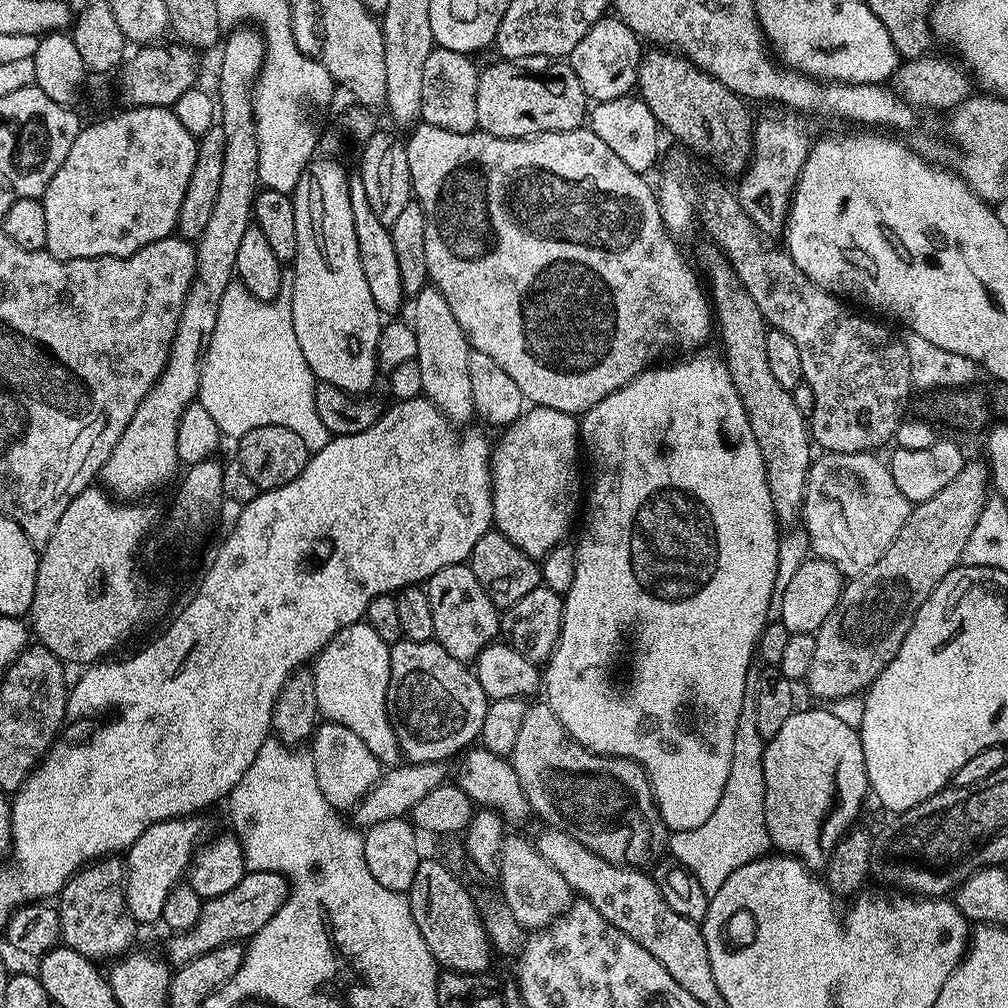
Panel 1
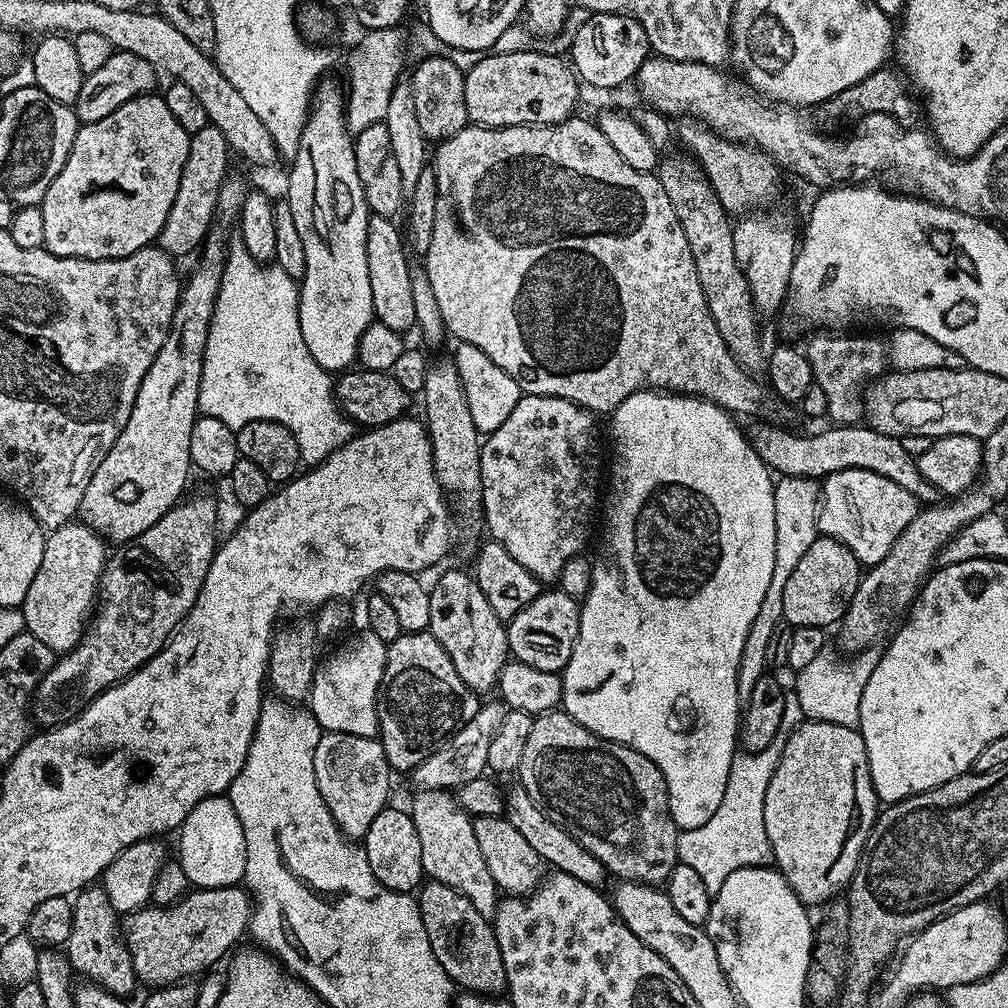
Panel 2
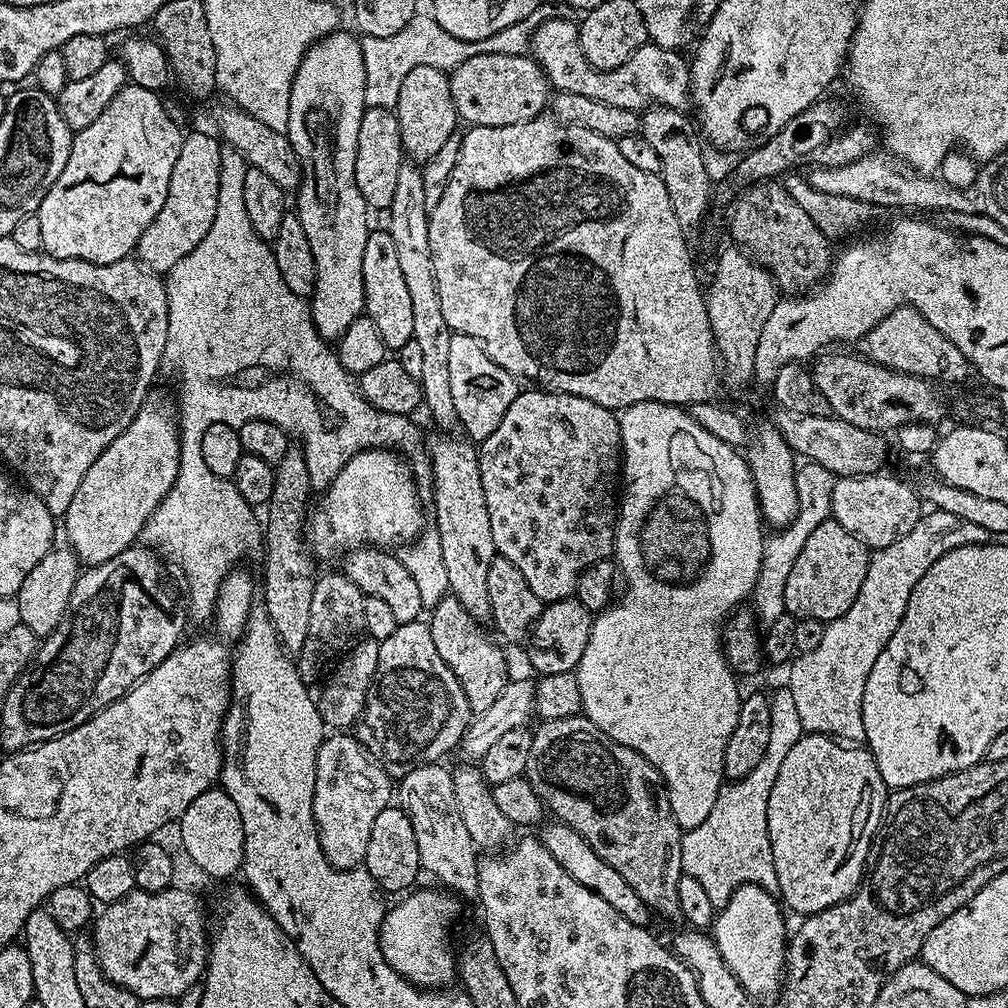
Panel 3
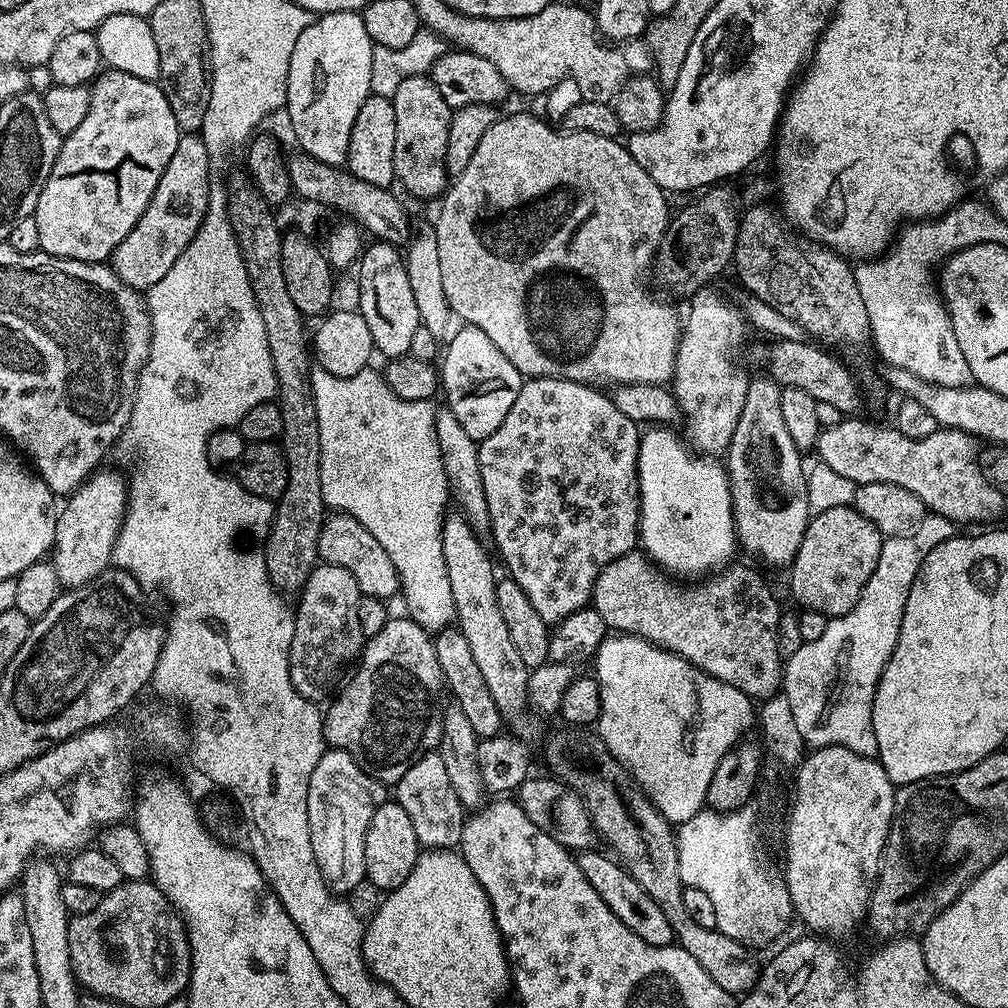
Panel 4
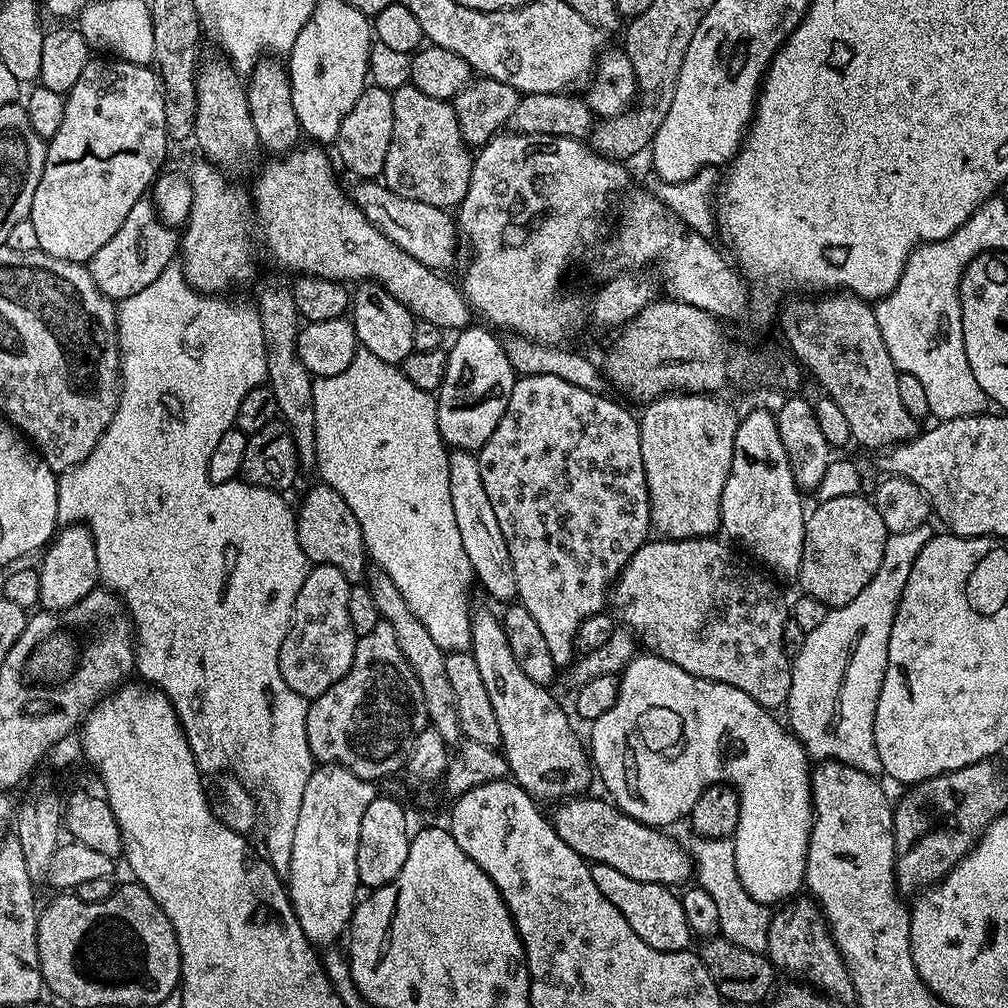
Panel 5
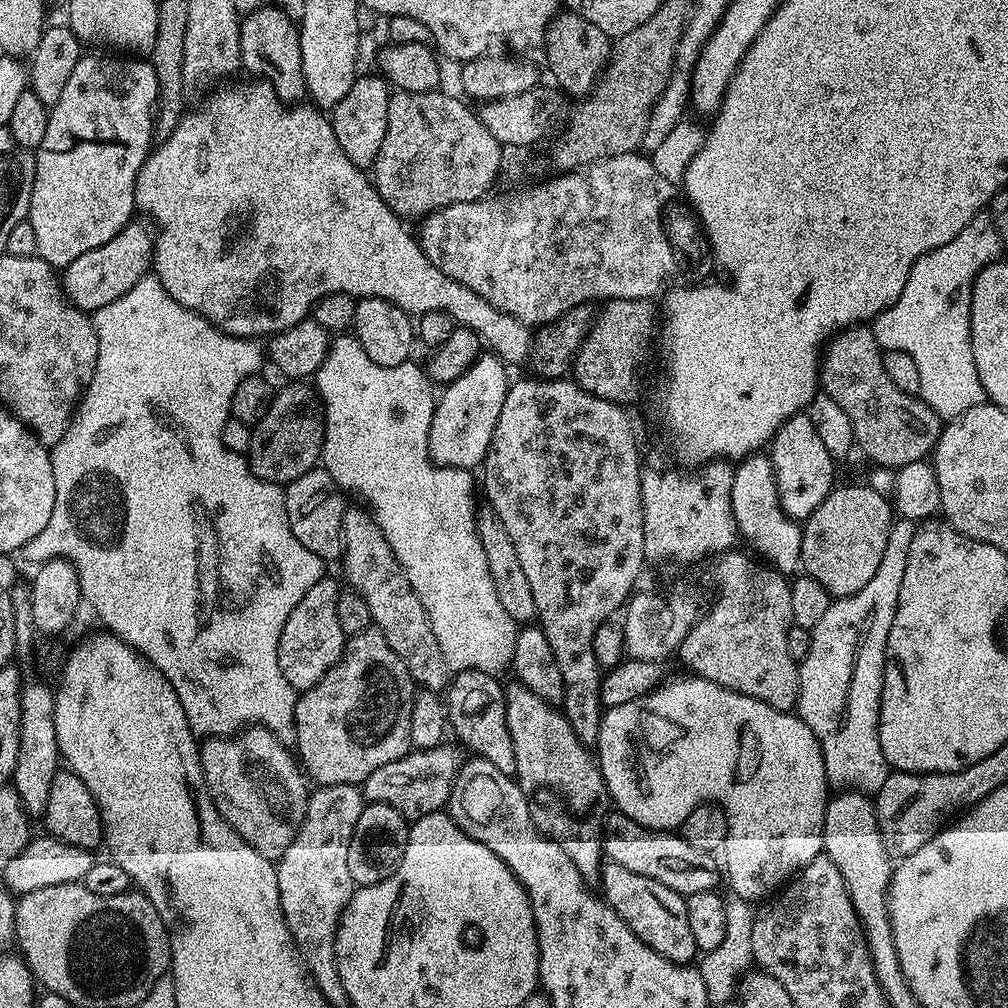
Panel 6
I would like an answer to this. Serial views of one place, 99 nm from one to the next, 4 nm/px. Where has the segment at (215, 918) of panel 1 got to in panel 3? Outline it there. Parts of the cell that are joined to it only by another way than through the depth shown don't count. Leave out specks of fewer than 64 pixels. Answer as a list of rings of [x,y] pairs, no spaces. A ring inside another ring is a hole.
[[[173,886],[161,892],[133,890],[113,904],[103,905],[90,932],[92,947],[110,982],[130,990],[142,1000],[176,1000],[183,992],[201,983],[208,967],[209,929],[204,929],[204,904],[192,892]]]

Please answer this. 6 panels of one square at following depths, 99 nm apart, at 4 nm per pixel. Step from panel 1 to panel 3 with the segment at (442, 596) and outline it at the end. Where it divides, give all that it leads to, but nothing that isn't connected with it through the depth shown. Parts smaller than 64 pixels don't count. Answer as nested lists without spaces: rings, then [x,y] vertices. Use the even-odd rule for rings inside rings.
[[[451,594],[434,605],[430,616],[432,620],[427,621],[430,638],[434,638],[434,647],[442,657],[442,662],[446,662],[450,670],[454,670],[454,678],[458,678],[458,686],[462,686],[462,694],[466,694],[470,710],[473,714],[479,714],[482,710],[489,709],[510,679],[508,660],[499,648],[501,645],[488,637],[489,629],[481,621],[475,620],[466,606],[462,606],[462,602]]]

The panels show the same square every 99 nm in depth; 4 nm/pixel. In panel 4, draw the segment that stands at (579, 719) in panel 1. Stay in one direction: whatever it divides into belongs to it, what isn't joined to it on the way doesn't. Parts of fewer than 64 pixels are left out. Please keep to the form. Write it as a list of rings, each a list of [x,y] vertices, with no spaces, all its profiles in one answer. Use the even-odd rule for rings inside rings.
[[[652,426],[640,438],[636,466],[636,487],[640,503],[638,544],[657,569],[663,570],[669,577],[692,582],[715,574],[733,563],[735,556],[732,555],[738,548],[734,494],[728,485],[725,465],[716,461],[719,459],[709,458],[704,454],[697,455],[682,439],[681,433],[674,431],[676,430],[668,426]],[[627,634],[609,635],[600,641],[600,647],[596,649],[596,655],[594,657],[595,664],[596,669],[594,669],[594,675],[596,685],[600,687],[598,735],[601,742],[608,747],[613,758],[636,779],[642,791],[650,798],[650,802],[668,819],[669,824],[678,826],[682,822],[694,818],[694,814],[698,814],[705,807],[706,790],[710,786],[710,778],[714,778],[714,770],[718,766],[718,762],[722,762],[724,755],[732,747],[740,743],[742,737],[747,733],[744,731],[751,724],[753,727],[753,701],[746,694],[742,694],[742,690],[734,690],[734,686],[726,686],[726,682],[718,682],[718,678],[706,674],[701,668],[695,668],[689,660],[675,656],[673,652],[666,652],[664,649],[654,646],[648,640],[644,640],[641,636],[630,636]]]

